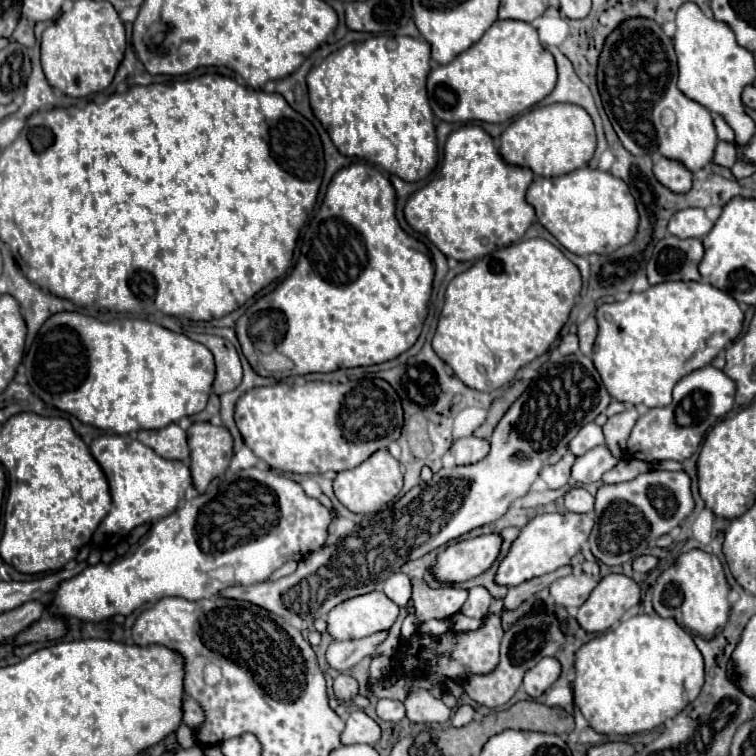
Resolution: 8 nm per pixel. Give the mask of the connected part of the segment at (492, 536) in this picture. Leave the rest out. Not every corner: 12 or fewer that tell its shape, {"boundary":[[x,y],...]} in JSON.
{"boundary":[[487,533],[449,545],[435,563],[439,581],[485,573],[503,537]]}

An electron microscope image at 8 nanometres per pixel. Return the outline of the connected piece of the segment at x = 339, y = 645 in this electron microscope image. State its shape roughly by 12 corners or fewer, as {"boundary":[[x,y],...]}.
{"boundary":[[381,631],[355,641],[333,641],[327,663],[337,671],[357,665],[387,639]]}

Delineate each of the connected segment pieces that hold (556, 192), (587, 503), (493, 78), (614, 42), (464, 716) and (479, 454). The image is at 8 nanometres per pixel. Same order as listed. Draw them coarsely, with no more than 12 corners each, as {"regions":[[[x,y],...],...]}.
{"regions":[[[591,167],[527,191],[539,223],[575,255],[635,237],[625,181]],[[583,487],[565,495],[565,507],[573,513],[591,513],[593,495]],[[495,21],[427,77],[447,123],[505,123],[545,99],[555,59]],[[649,19],[605,41],[597,83],[631,155],[691,173],[713,161],[711,113],[677,89]],[[459,705],[451,725],[461,729],[475,717],[469,705]],[[475,435],[455,439],[457,465],[471,465],[489,453],[489,441]]]}

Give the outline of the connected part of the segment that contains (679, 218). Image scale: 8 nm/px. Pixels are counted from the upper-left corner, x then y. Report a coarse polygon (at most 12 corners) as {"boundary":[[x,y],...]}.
{"boundary":[[681,209],[669,221],[679,239],[705,237],[713,223],[703,209]]}

